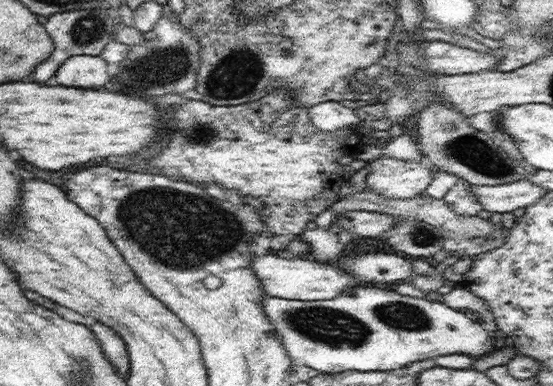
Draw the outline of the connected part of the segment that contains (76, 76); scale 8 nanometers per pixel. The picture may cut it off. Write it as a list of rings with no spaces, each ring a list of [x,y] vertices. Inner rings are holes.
[[[76,55],[66,60],[62,68],[58,68],[56,78],[58,78],[58,84],[64,84],[64,86],[96,88],[96,86],[104,86],[110,80],[106,66],[106,60],[99,55]]]

